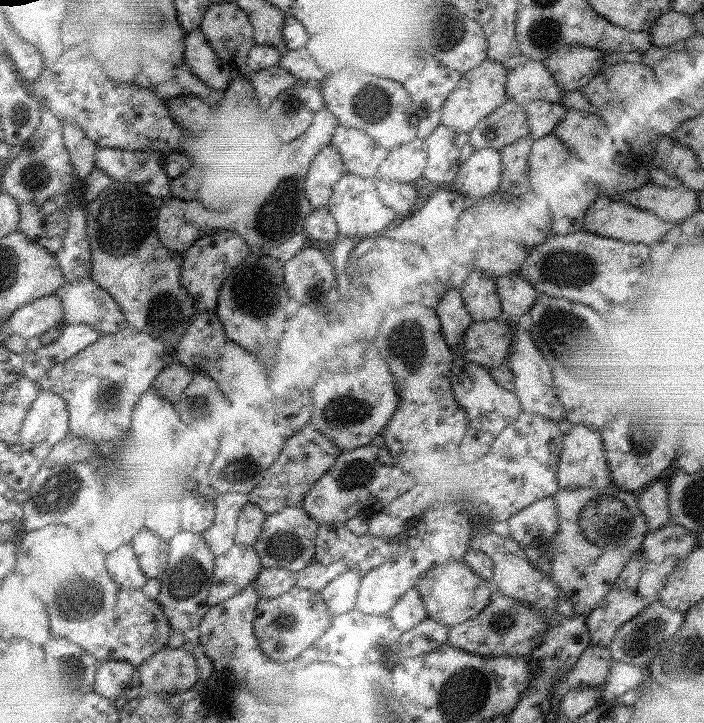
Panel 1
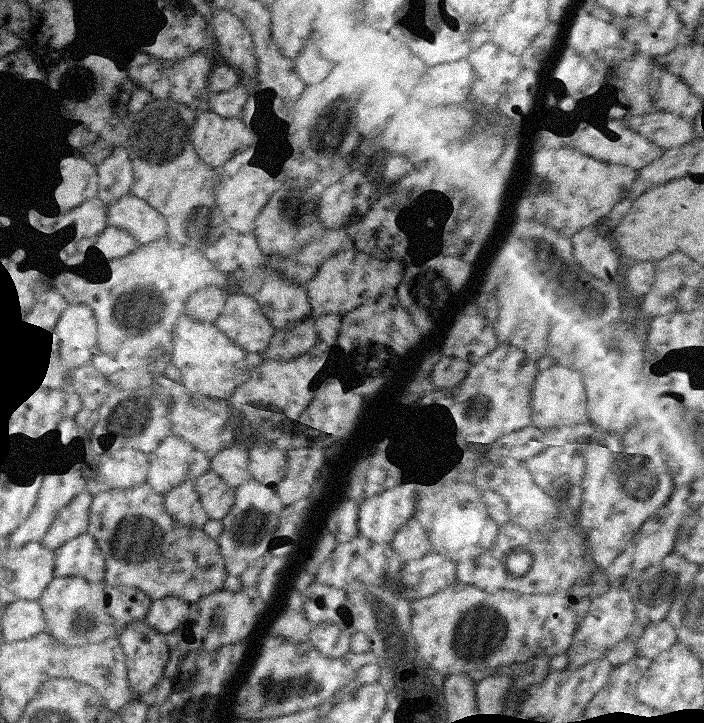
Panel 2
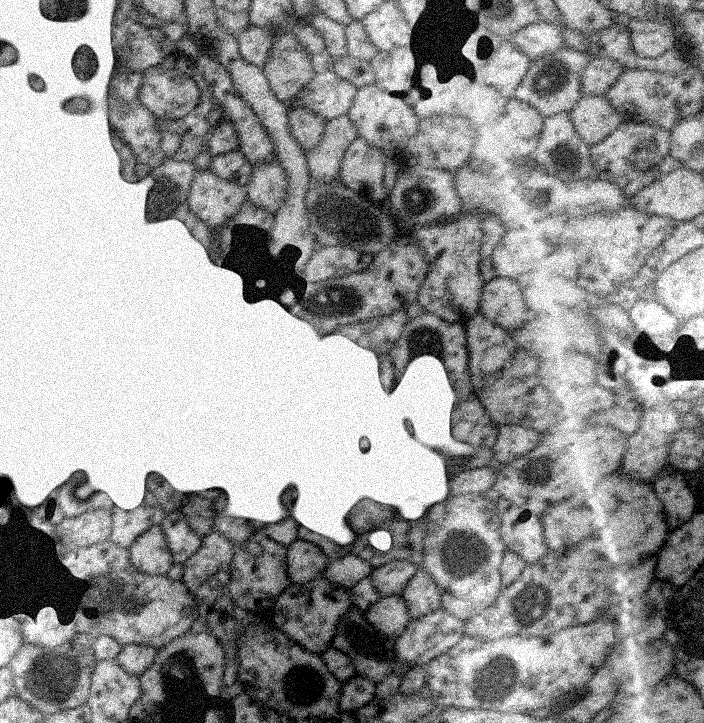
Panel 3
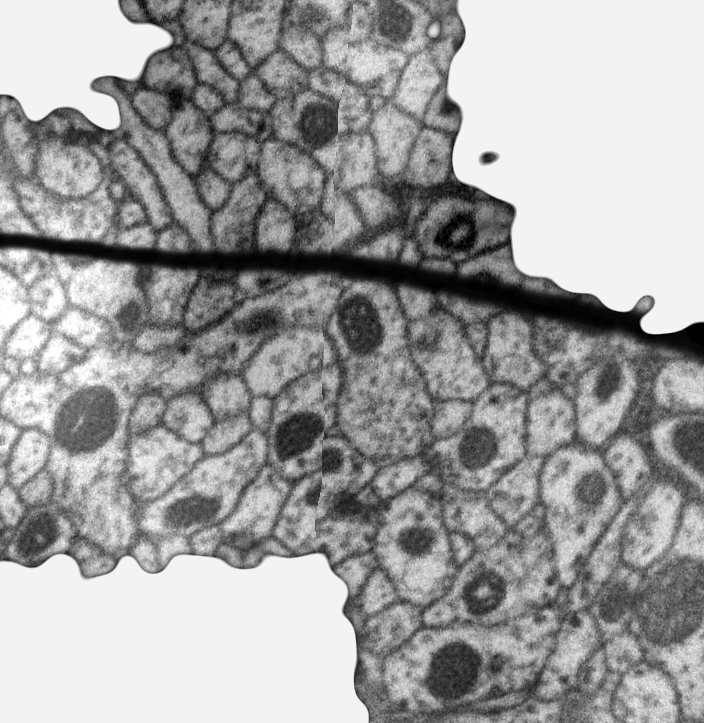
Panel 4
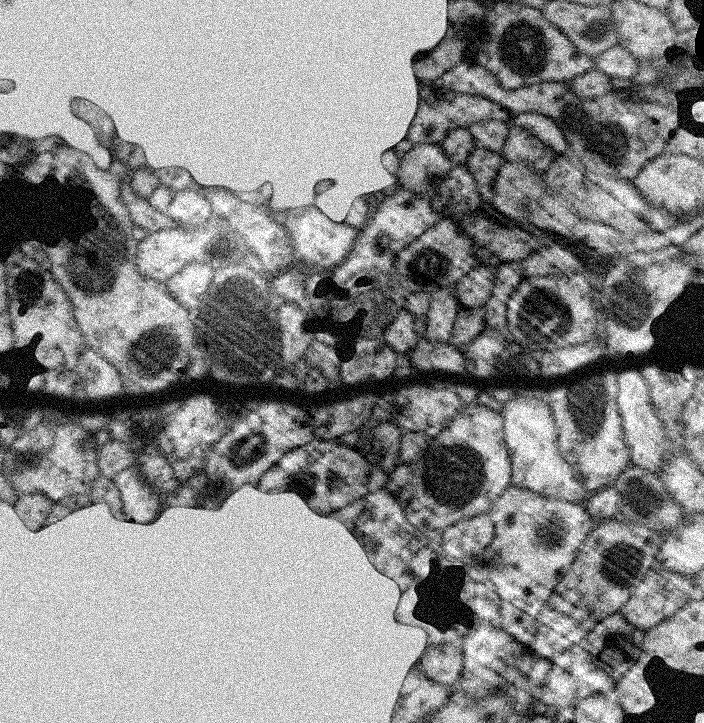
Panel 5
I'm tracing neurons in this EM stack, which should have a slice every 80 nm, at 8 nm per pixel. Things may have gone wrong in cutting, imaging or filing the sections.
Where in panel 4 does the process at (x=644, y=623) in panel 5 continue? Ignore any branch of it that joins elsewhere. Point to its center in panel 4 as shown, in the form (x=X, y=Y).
(x=647, y=536)

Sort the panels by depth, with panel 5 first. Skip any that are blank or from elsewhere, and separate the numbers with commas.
5, 1, 2, 4, 3

